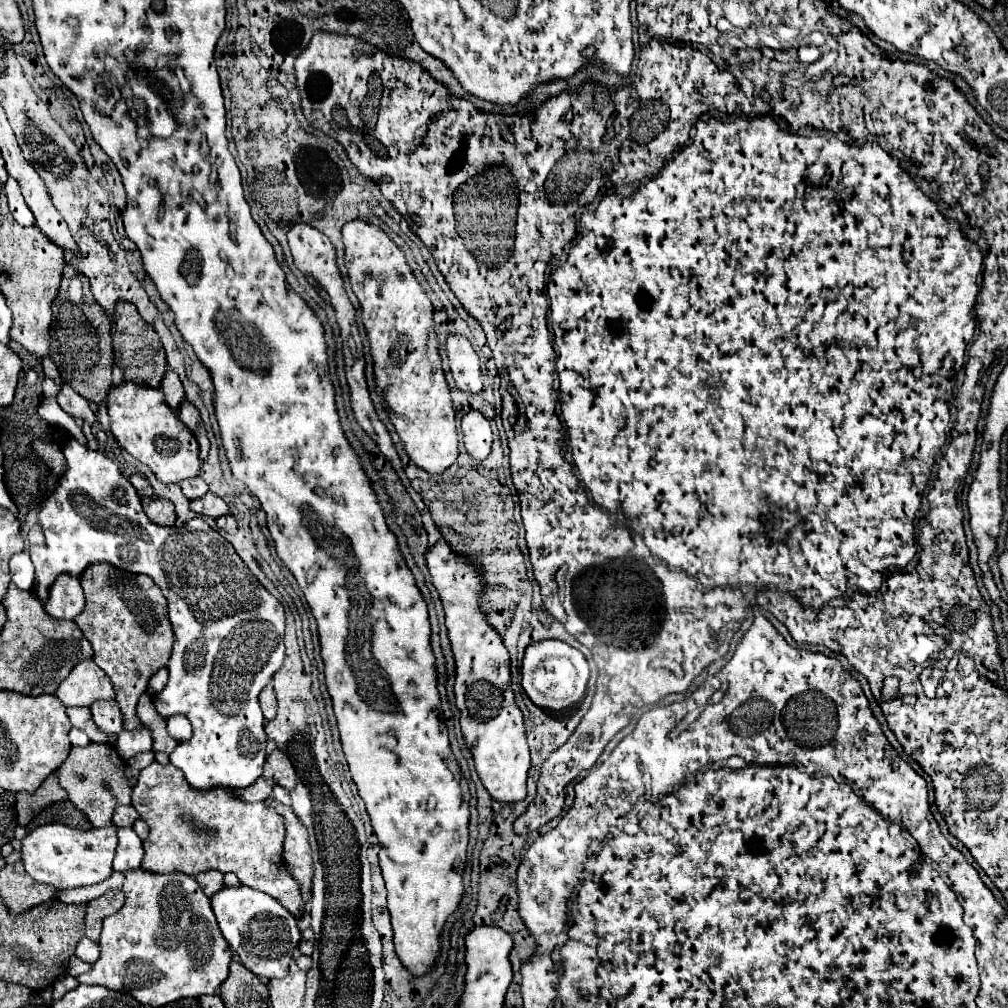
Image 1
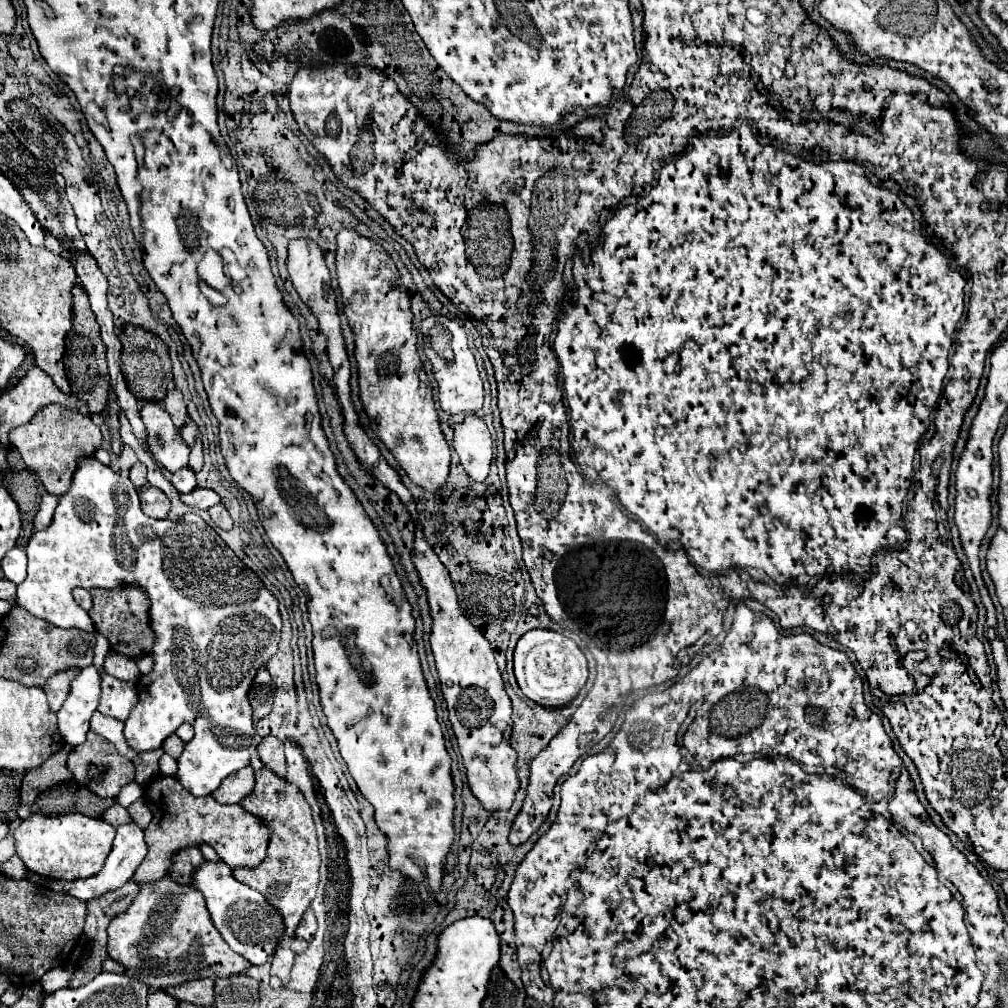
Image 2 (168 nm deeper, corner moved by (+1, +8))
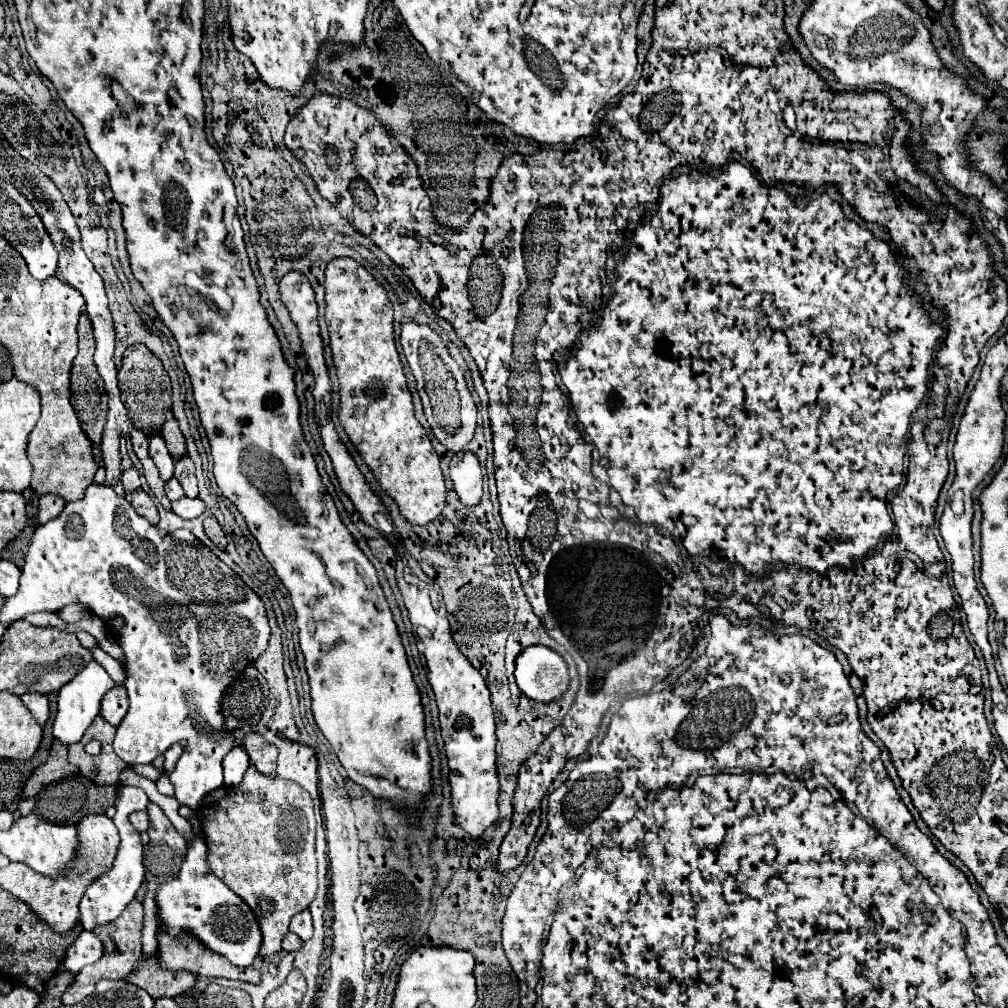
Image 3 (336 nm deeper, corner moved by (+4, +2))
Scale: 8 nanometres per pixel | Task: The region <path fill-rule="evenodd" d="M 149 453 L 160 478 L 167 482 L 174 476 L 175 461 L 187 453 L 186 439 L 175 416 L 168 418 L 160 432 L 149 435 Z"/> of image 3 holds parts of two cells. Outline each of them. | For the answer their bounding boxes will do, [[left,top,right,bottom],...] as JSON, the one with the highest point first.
[[159,416,187,461],[149,432,175,482]]

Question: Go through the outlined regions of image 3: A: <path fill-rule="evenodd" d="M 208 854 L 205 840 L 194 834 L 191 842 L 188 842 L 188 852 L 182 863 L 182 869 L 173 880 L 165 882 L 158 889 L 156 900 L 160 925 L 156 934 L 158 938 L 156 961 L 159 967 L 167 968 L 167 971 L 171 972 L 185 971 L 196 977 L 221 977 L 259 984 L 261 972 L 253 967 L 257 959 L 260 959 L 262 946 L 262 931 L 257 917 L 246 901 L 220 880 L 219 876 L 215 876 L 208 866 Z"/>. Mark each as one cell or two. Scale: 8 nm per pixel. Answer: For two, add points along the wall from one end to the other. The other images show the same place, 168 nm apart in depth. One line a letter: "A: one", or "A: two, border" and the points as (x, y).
A: two, border (160, 924), (171, 935), (183, 929), (189, 931), (235, 966), (252, 967)

